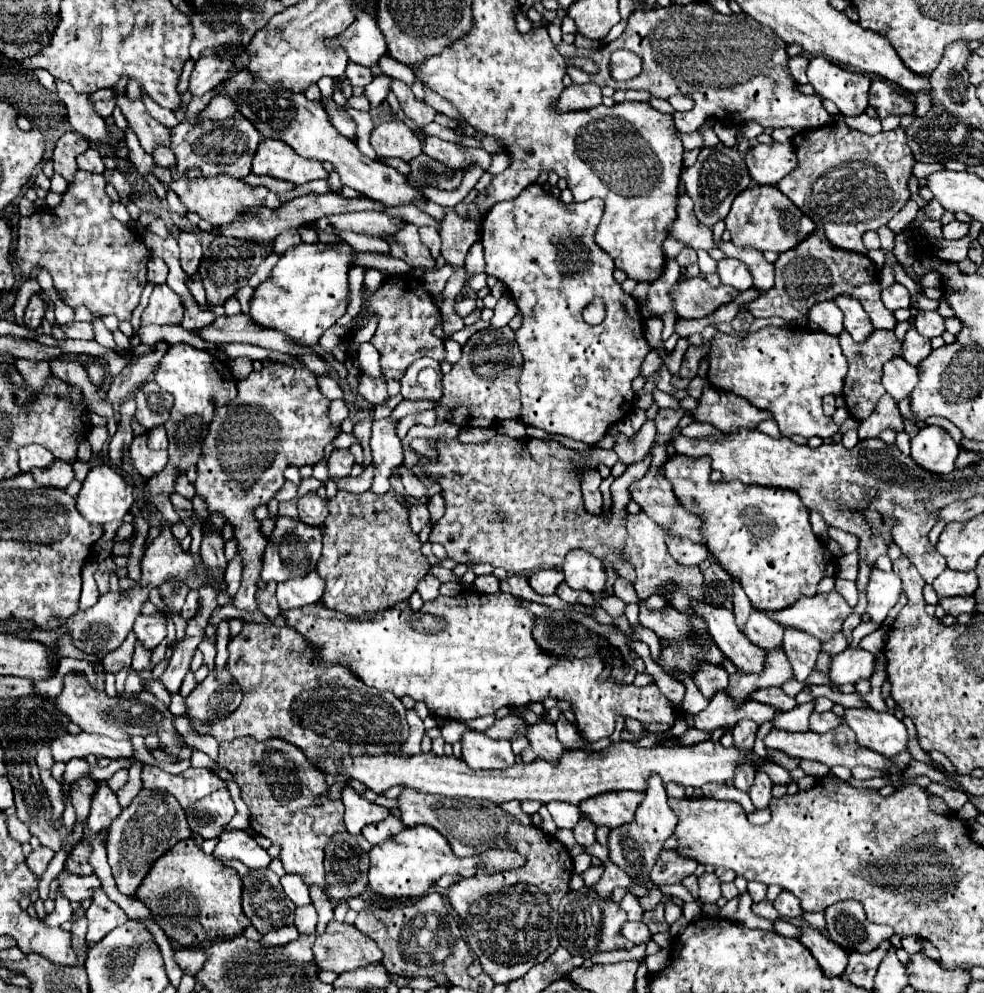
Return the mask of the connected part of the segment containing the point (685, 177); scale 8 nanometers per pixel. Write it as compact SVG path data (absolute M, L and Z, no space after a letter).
M718 143L714 147L704 147L700 151L698 161L682 173L682 181L686 185L686 193L694 199L694 211L698 221L712 227L716 221L728 215L734 197L746 187L750 187L752 179L748 175L742 155L734 147L726 147L724 143Z

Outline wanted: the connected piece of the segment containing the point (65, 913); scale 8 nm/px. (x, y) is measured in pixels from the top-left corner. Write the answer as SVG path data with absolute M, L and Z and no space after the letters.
M58 891L58 895L56 895L56 909L54 909L54 913L52 912L52 915L48 915L44 921L46 921L48 925L52 925L52 927L58 927L58 925L62 925L64 921L68 921L70 915L72 915L70 901L62 895L62 891Z

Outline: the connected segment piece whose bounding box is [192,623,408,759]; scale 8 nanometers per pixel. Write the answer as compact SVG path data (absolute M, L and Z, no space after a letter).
M246 623L240 635L230 641L228 653L230 673L240 683L244 699L236 711L220 721L192 723L198 733L208 733L218 741L242 735L252 735L258 741L280 737L300 747L308 759L316 759L318 755L334 755L334 759L342 759L342 755L384 755L386 749L396 749L396 741L402 745L402 739L408 739L406 709L394 693L366 687L366 683L362 683L352 671L346 671L342 663L318 663L318 655L310 651L310 643L292 631L292 627Z

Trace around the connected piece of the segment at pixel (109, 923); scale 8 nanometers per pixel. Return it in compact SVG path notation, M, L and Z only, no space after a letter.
M102 889L94 893L92 905L86 911L86 919L88 919L88 933L86 933L88 943L102 941L112 929L128 921L126 913L114 901L110 901Z

